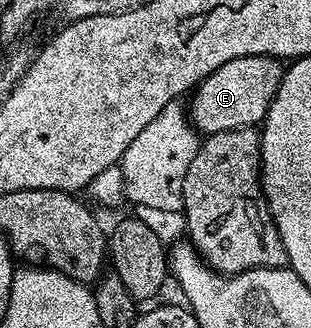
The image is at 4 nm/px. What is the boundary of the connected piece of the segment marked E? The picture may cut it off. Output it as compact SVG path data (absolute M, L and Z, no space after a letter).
M241 56L237 60L229 60L229 64L221 64L204 82L200 82L190 95L189 118L200 135L206 136L217 132L240 130L246 126L255 128L269 112L269 104L274 100L277 88L283 79L284 63L269 56Z

